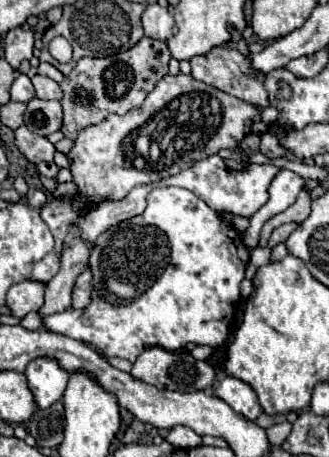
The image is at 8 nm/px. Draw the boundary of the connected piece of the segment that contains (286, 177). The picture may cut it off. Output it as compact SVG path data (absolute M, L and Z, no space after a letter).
M279 171L271 185L269 185L269 201L255 213L249 217L251 225L249 229L243 233L243 243L249 247L249 249L255 249L257 247L257 241L259 241L259 231L263 227L265 221L269 221L273 215L285 211L287 207L293 205L295 197L299 195L303 187L303 177L291 173L291 171Z

